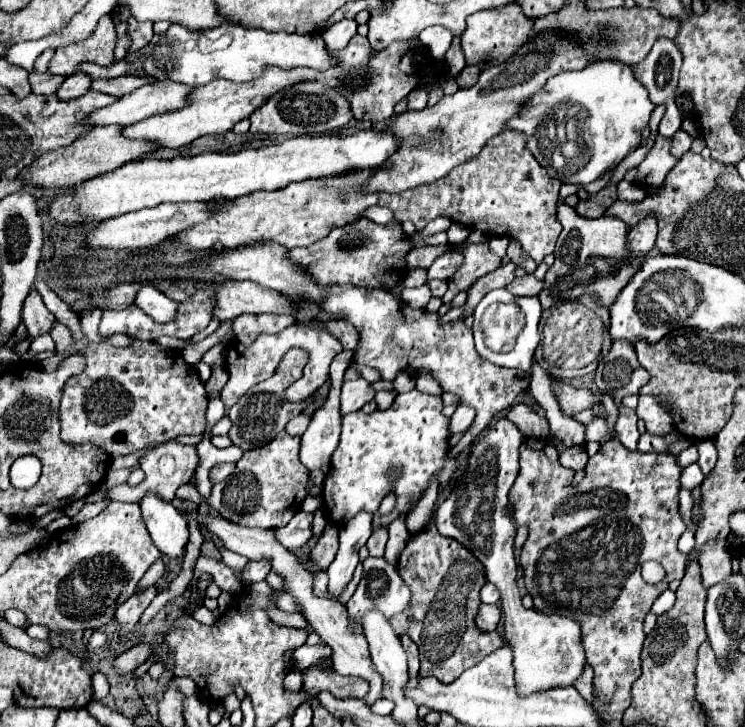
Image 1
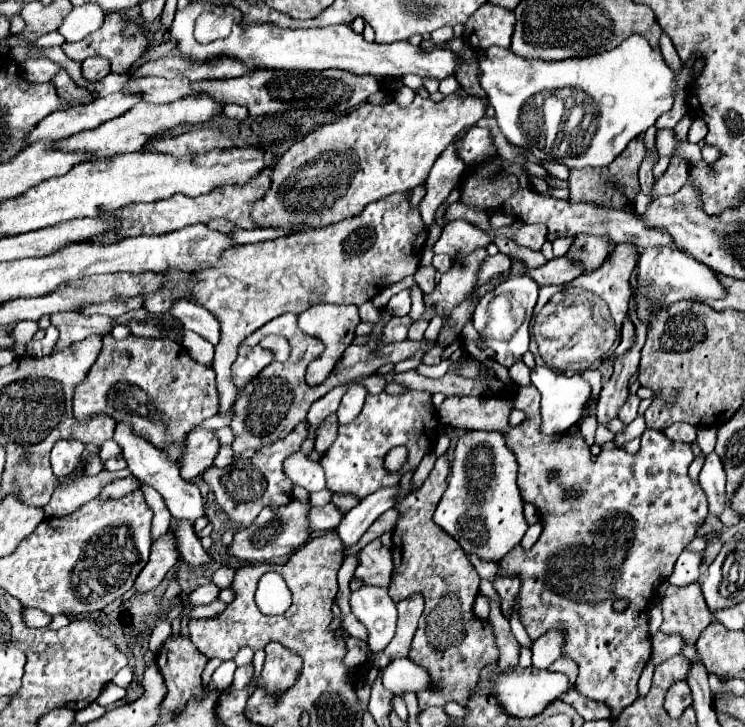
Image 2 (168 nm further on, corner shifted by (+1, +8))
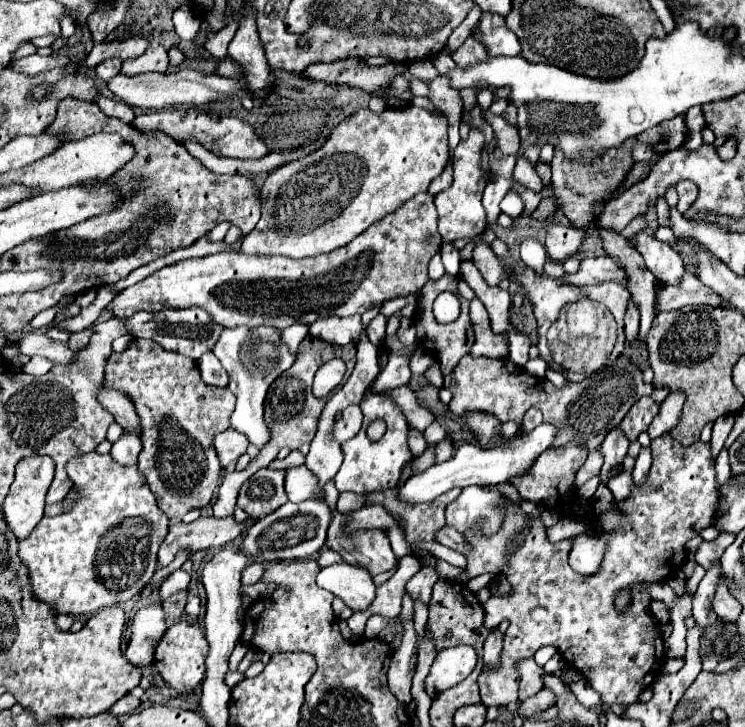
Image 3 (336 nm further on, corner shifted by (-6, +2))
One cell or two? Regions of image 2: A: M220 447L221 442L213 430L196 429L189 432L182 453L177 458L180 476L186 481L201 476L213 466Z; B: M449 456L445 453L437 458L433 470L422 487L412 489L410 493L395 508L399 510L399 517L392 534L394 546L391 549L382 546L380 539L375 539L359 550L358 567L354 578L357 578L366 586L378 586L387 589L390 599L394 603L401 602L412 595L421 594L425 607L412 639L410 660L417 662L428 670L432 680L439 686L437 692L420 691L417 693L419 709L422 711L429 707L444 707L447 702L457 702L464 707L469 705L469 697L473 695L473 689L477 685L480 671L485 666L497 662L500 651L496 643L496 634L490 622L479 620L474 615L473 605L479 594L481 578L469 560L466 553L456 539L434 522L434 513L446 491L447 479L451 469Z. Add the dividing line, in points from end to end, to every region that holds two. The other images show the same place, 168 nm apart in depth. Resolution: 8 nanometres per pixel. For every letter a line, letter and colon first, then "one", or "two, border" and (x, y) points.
A: one
B: two, border (391, 549), (393, 574), (390, 587), (387, 589)

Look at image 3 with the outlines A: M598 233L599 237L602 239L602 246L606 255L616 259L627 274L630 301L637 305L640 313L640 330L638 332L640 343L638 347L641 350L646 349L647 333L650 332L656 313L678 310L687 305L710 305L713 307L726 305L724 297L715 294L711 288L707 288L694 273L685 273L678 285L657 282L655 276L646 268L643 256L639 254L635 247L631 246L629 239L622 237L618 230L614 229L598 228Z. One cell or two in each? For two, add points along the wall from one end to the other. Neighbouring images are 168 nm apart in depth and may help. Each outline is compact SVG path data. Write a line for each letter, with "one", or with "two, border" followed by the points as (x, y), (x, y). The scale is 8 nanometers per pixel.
A: two, border (657, 282), (653, 290), (653, 309), (655, 313)

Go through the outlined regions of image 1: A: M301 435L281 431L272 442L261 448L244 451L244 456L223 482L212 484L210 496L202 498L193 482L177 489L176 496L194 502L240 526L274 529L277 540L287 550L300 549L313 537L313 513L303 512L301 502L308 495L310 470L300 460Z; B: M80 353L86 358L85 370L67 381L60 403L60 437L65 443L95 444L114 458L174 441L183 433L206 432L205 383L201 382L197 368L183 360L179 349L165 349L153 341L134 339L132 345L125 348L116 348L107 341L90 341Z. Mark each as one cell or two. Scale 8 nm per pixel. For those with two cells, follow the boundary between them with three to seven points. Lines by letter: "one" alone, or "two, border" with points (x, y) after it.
A: two, border (300, 510), (284, 525), (274, 529)
B: one

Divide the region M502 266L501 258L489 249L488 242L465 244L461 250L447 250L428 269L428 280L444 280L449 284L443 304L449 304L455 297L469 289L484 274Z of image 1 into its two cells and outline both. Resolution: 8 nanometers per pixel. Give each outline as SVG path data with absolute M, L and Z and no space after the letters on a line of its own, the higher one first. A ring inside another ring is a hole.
M488 242L465 244L461 251L461 267L446 280L449 288L441 298L443 304L451 303L459 293L469 289L484 274L493 273L493 270L502 266L501 258L489 249Z
M458 249L447 250L439 256L428 269L428 280L449 280L456 270L461 267L462 251Z

